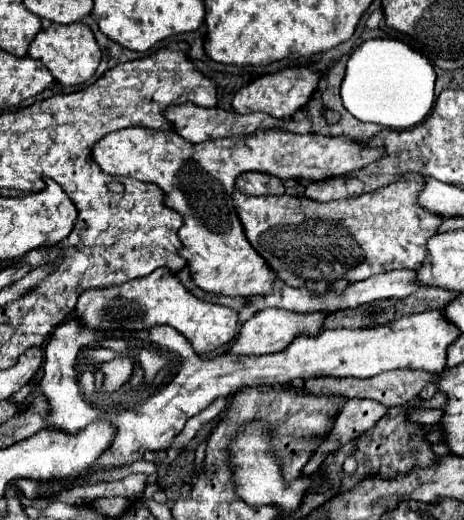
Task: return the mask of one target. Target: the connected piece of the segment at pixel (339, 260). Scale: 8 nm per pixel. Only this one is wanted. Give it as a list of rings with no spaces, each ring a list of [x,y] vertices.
[[[398,177],[394,183],[378,191],[328,203],[320,203],[298,195],[248,197],[240,191],[234,191],[232,199],[250,245],[276,271],[278,279],[292,287],[308,287],[310,293],[320,295],[328,291],[328,287],[338,279],[354,283],[382,271],[420,269],[420,265],[424,263],[424,255],[428,253],[426,241],[438,233],[438,227],[442,225],[444,219],[428,213],[428,209],[420,209],[416,193],[420,193],[420,183],[414,183],[410,177]]]

